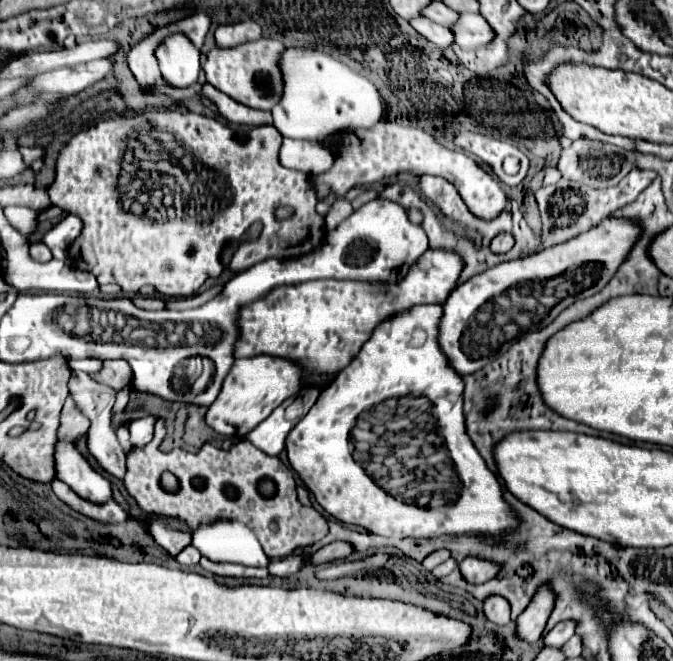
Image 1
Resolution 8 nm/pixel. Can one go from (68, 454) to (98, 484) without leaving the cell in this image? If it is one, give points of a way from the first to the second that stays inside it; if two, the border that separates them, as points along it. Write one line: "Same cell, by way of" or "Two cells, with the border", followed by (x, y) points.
Same cell, by way of (85, 472)

